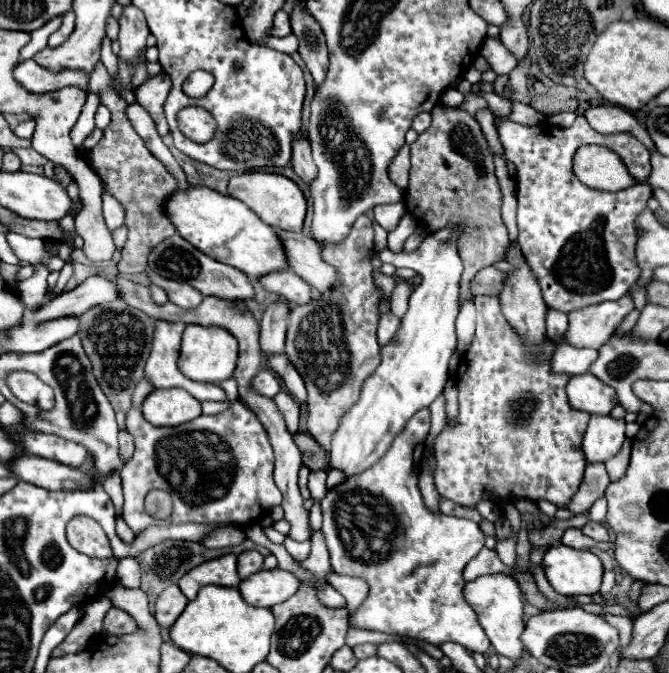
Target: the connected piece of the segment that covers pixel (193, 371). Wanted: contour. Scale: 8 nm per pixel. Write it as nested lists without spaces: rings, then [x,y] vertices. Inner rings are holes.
[[[186,325],[184,339],[182,339],[182,351],[180,351],[180,359],[178,359],[178,367],[186,377],[190,377],[194,381],[202,381],[202,383],[220,383],[220,381],[232,377],[236,359],[238,359],[238,341],[226,329],[204,327],[204,325]]]

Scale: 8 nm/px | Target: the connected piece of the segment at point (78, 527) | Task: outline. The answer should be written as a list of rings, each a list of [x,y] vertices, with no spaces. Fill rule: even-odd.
[[[74,517],[68,523],[68,543],[84,555],[112,557],[112,547],[104,529],[90,517]]]

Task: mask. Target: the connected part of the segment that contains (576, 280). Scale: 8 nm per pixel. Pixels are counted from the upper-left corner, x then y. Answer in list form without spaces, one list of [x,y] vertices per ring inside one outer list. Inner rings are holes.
[[[578,115],[572,127],[556,127],[556,125],[548,123],[548,121],[544,121],[544,123],[540,123],[540,125],[534,125],[534,127],[526,127],[526,125],[518,125],[518,123],[510,123],[510,121],[506,121],[506,123],[502,123],[502,125],[498,127],[498,133],[500,133],[502,147],[504,147],[504,157],[516,165],[518,231],[520,231],[520,233],[518,233],[518,243],[520,243],[520,247],[522,247],[522,251],[524,251],[524,257],[528,257],[528,263],[530,263],[532,271],[534,271],[536,277],[538,277],[538,283],[540,283],[540,287],[542,287],[542,295],[544,295],[546,305],[548,305],[548,307],[556,307],[558,311],[568,313],[568,311],[574,311],[574,309],[580,309],[580,307],[596,305],[596,303],[602,303],[602,301],[614,301],[614,299],[620,299],[622,295],[626,295],[628,289],[632,287],[632,283],[640,277],[640,267],[638,267],[638,261],[636,261],[636,239],[638,239],[638,235],[636,235],[636,227],[634,227],[634,217],[636,217],[640,211],[644,211],[646,201],[652,197],[650,185],[646,183],[646,179],[648,179],[648,175],[650,175],[650,153],[648,153],[648,149],[644,149],[644,145],[642,145],[632,133],[602,135],[602,133],[594,131],[594,129],[590,127],[590,123],[586,121],[584,115]],[[588,143],[594,143],[594,145],[606,145],[606,147],[610,147],[612,151],[616,151],[616,153],[622,157],[622,161],[626,163],[630,175],[636,177],[640,183],[646,183],[646,185],[632,185],[632,187],[628,187],[628,189],[624,189],[624,191],[614,191],[614,193],[610,193],[610,191],[598,191],[598,189],[590,189],[590,187],[583,185],[578,181],[578,177],[574,175],[574,171],[572,171],[572,157],[574,157],[574,153],[576,153],[576,149],[578,149],[580,145],[588,145]]]

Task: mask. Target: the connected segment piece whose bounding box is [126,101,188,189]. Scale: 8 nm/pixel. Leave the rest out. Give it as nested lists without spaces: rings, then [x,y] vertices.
[[[134,101],[134,103],[130,103],[130,105],[126,107],[126,115],[128,115],[130,123],[136,127],[136,133],[140,133],[140,137],[144,139],[146,147],[148,147],[160,161],[166,163],[166,167],[168,167],[168,171],[172,171],[172,175],[176,175],[176,179],[178,179],[178,189],[186,189],[186,187],[188,187],[188,181],[186,181],[186,177],[184,177],[180,165],[178,165],[176,159],[172,157],[170,149],[162,143],[162,137],[158,135],[150,113],[148,113],[144,107],[140,107],[138,101]]]

